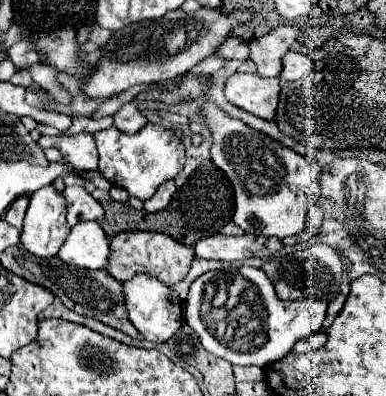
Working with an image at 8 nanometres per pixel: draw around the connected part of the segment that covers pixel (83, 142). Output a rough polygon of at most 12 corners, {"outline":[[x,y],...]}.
{"outline":[[92,134],[42,136],[42,148],[58,148],[74,170],[96,170]]}

